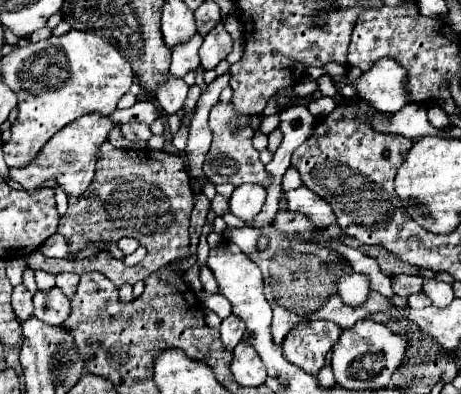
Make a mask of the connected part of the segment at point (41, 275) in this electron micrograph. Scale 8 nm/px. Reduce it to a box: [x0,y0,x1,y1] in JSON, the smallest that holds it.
[35,271,55,291]

